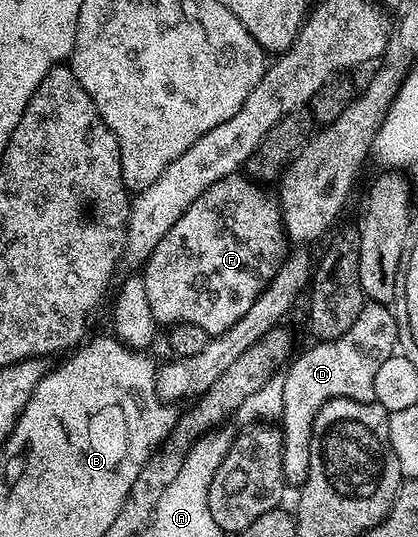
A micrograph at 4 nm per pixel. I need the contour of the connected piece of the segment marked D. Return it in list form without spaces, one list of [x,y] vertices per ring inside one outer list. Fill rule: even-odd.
[[[364,302],[361,313],[341,337],[316,342],[304,355],[296,354],[286,368],[283,405],[283,483],[301,485],[307,480],[311,452],[311,426],[317,413],[331,399],[352,399],[358,403],[374,400],[373,381],[377,369],[397,351],[396,312],[386,303]]]

